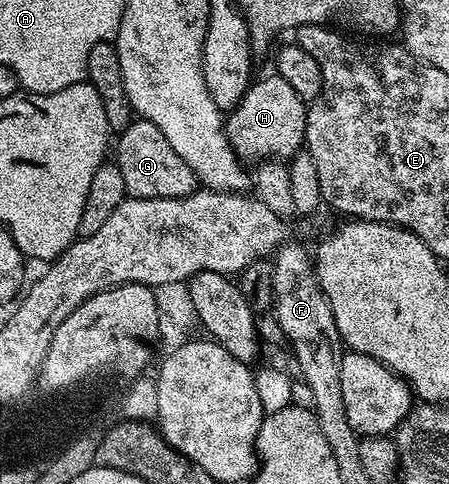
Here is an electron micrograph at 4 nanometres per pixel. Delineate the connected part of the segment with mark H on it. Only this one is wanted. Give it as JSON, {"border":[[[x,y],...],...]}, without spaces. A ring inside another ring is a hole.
{"border":[[[278,73],[268,79],[256,78],[247,88],[245,97],[225,119],[227,140],[240,160],[287,161],[299,154],[304,146],[308,104]]]}

